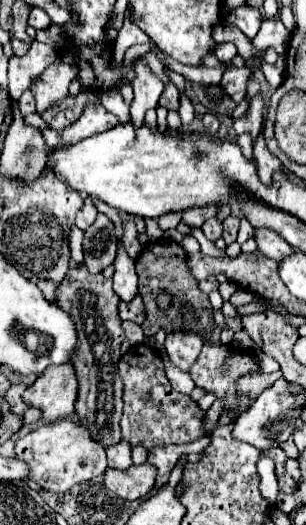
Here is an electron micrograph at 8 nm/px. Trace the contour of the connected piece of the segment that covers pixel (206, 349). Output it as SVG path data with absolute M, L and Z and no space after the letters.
M206 341L202 347L200 357L196 359L196 363L192 365L192 369L188 371L190 377L194 379L196 387L202 387L206 393L214 393L216 399L224 401L224 411L234 411L238 405L238 389L236 389L236 381L248 373L260 373L260 365L256 363L256 359L248 353L228 353L230 347L222 345L222 343L212 343Z

